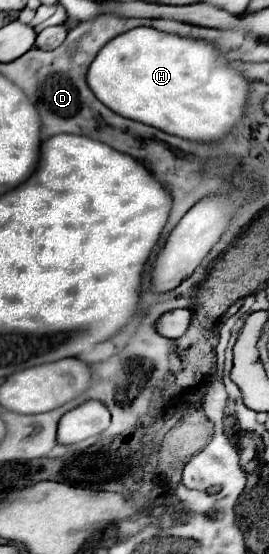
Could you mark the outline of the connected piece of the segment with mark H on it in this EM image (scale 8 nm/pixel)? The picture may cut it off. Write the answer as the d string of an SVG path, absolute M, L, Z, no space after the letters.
M136 27L110 39L88 67L86 79L92 93L118 115L152 125L176 137L204 143L218 141L230 133L238 117L244 115L248 99L248 81L218 55L214 45L198 39L168 35L152 27Z

